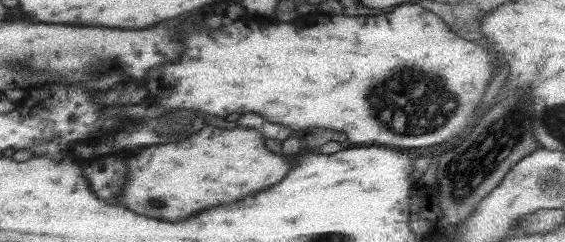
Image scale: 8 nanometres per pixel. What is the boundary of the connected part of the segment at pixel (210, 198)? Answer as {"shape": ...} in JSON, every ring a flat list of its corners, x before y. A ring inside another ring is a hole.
{"shape":[[211,125,185,141,153,145,137,155,125,155,125,163,129,179,121,189,119,201,137,215,165,219,169,223,187,219,205,207,235,203,245,195,253,195,253,191,263,191,265,187,279,183,291,167,283,157,277,157,263,147,261,133,253,129,223,131]]}

